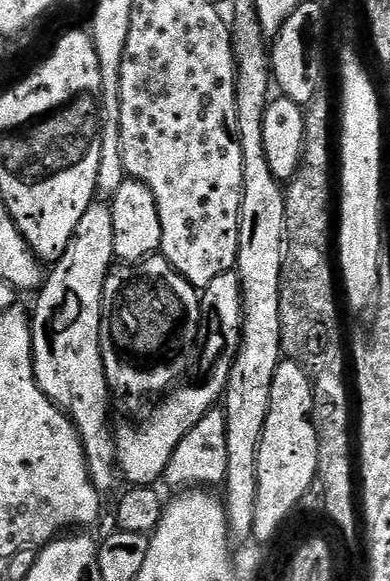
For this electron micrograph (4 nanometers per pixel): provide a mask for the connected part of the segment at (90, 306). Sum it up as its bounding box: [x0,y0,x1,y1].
[32,203,120,495]

